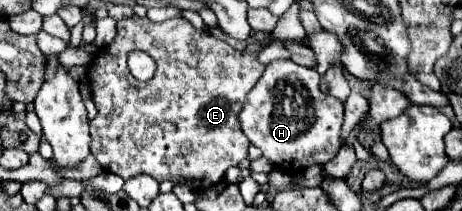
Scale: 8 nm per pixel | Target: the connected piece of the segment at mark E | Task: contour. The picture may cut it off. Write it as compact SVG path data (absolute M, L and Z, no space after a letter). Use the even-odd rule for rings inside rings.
M139 16L119 20L115 40L95 54L89 70L93 102L97 106L97 118L91 122L91 152L107 172L121 178L149 174L157 182L171 180L175 184L189 184L195 190L207 190L221 182L227 168L247 158L249 140L241 130L239 112L263 70L265 66L257 62L257 54L239 52L209 32L201 34L185 18L171 18L161 24ZM133 50L147 52L155 60L157 72L151 82L139 82L129 74L127 56Z

